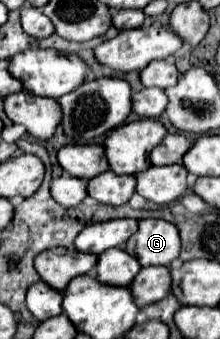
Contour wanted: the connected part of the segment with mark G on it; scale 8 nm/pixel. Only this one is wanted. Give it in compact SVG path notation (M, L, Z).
M139 220L139 230L127 240L125 252L135 256L141 266L169 266L181 250L181 236L167 220Z

